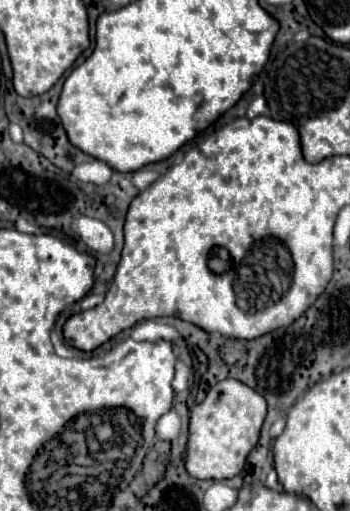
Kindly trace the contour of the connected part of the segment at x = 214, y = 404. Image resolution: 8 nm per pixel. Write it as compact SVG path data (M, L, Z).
M224 379L214 385L206 399L190 413L188 461L186 469L196 479L230 479L238 475L252 449L258 445L260 429L266 417L266 399L236 379Z

